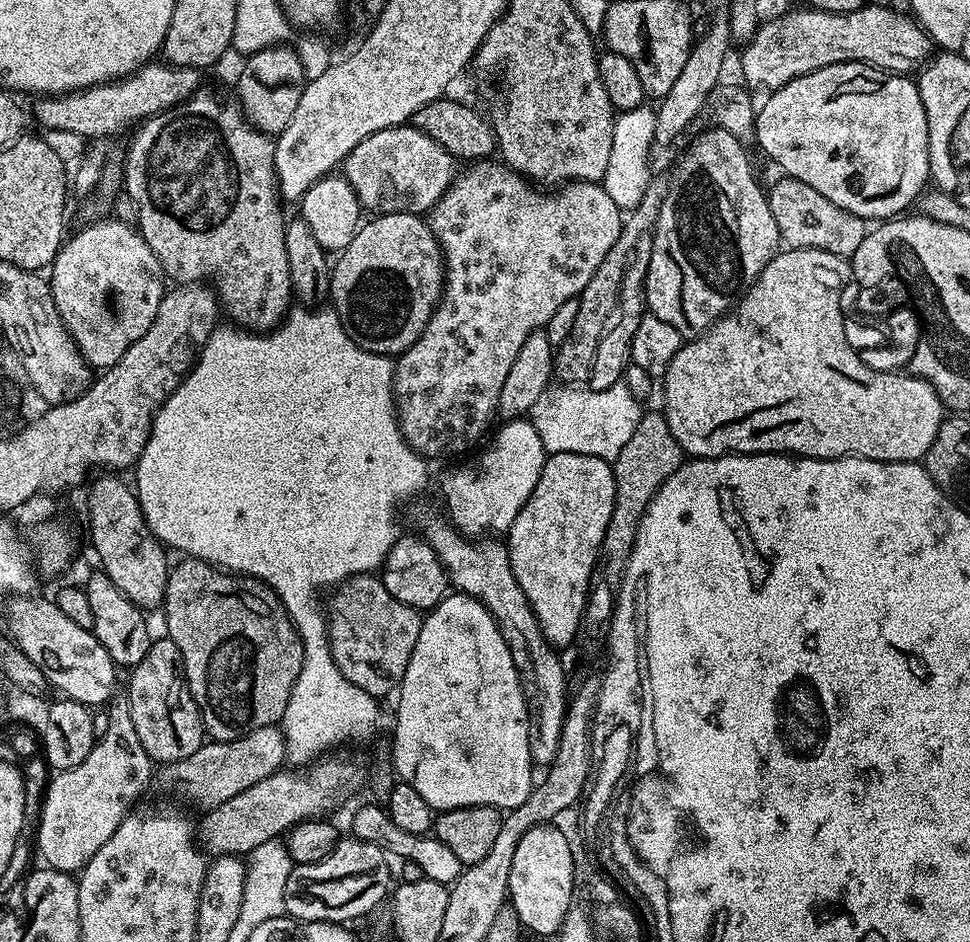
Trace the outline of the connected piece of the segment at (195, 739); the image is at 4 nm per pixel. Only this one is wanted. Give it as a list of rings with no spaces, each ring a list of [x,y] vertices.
[[[167,638],[153,639],[150,650],[143,662],[131,669],[128,680],[128,693],[126,699],[130,706],[130,718],[134,722],[134,730],[138,733],[138,739],[142,741],[142,750],[157,765],[173,764],[182,758],[190,758],[206,742],[204,723],[200,721],[200,707],[194,702],[194,698],[188,689],[188,682],[184,679],[182,654],[178,654],[178,646]]]

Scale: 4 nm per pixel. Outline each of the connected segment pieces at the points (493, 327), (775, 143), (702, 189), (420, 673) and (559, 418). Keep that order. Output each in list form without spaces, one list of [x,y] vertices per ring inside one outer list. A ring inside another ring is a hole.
[[[487,158],[469,163],[464,173],[453,179],[452,185],[446,190],[446,194],[436,203],[426,219],[436,241],[440,243],[440,253],[444,256],[444,292],[440,295],[440,302],[436,311],[432,313],[426,330],[405,352],[395,357],[396,373],[392,383],[392,397],[396,399],[396,419],[400,421],[400,433],[404,435],[404,441],[412,449],[425,458],[431,456],[456,456],[464,452],[484,431],[488,423],[498,412],[498,394],[502,394],[502,382],[506,382],[506,374],[510,374],[510,366],[514,358],[518,358],[518,350],[522,350],[522,342],[530,338],[532,332],[541,331],[554,318],[554,310],[562,306],[562,302],[574,300],[579,297],[581,290],[594,278],[598,266],[602,266],[602,258],[614,242],[618,242],[618,234],[622,223],[622,211],[614,204],[610,195],[606,194],[600,182],[585,184],[583,182],[569,182],[559,190],[548,190],[543,196],[543,191],[537,190],[529,181],[525,180],[519,172],[509,168],[503,162]]]
[[[842,62],[834,66],[822,66],[805,76],[794,78],[786,86],[767,93],[768,101],[759,105],[755,113],[754,140],[760,143],[760,148],[781,168],[784,176],[792,176],[796,180],[806,182],[806,186],[814,186],[818,194],[830,198],[834,206],[842,206],[855,216],[861,216],[866,222],[883,222],[889,218],[899,217],[908,207],[917,203],[918,197],[925,191],[930,180],[928,171],[928,123],[926,110],[922,106],[920,85],[911,75],[886,72],[882,68],[875,68],[872,64],[859,64],[858,62]]]
[[[717,126],[713,132],[704,132],[688,148],[688,153],[680,160],[676,168],[676,181],[671,181],[666,198],[662,202],[662,210],[658,214],[656,233],[654,234],[654,250],[650,254],[650,266],[644,279],[644,303],[651,315],[662,318],[662,322],[674,326],[681,338],[695,338],[708,331],[725,312],[729,311],[744,295],[745,291],[755,284],[762,270],[781,251],[782,241],[778,234],[778,222],[774,222],[774,214],[770,214],[770,206],[765,189],[760,189],[756,176],[752,173],[752,164],[748,161],[748,152],[742,141],[723,126]]]
[[[448,594],[421,619],[418,642],[414,642],[414,654],[410,654],[406,674],[398,689],[399,696],[400,701],[396,704],[396,737],[392,740],[392,748],[390,747],[394,772],[403,783],[414,786],[414,790],[418,790],[418,794],[422,794],[422,798],[426,798],[426,802],[432,809],[447,810],[488,804],[491,808],[511,810],[522,806],[522,802],[526,802],[526,798],[530,798],[534,787],[534,779],[532,780],[534,765],[530,758],[526,698],[520,685],[518,670],[514,670],[514,658],[510,658],[510,650],[498,630],[496,620],[488,613],[482,602],[478,602],[473,596]]]
[[[622,382],[597,392],[584,386],[559,387],[541,394],[530,413],[534,430],[538,430],[538,438],[542,438],[545,453],[569,452],[609,462],[616,460],[618,454],[622,454],[622,446],[630,442],[630,434],[634,434],[638,426],[642,415],[641,401],[630,394]]]

